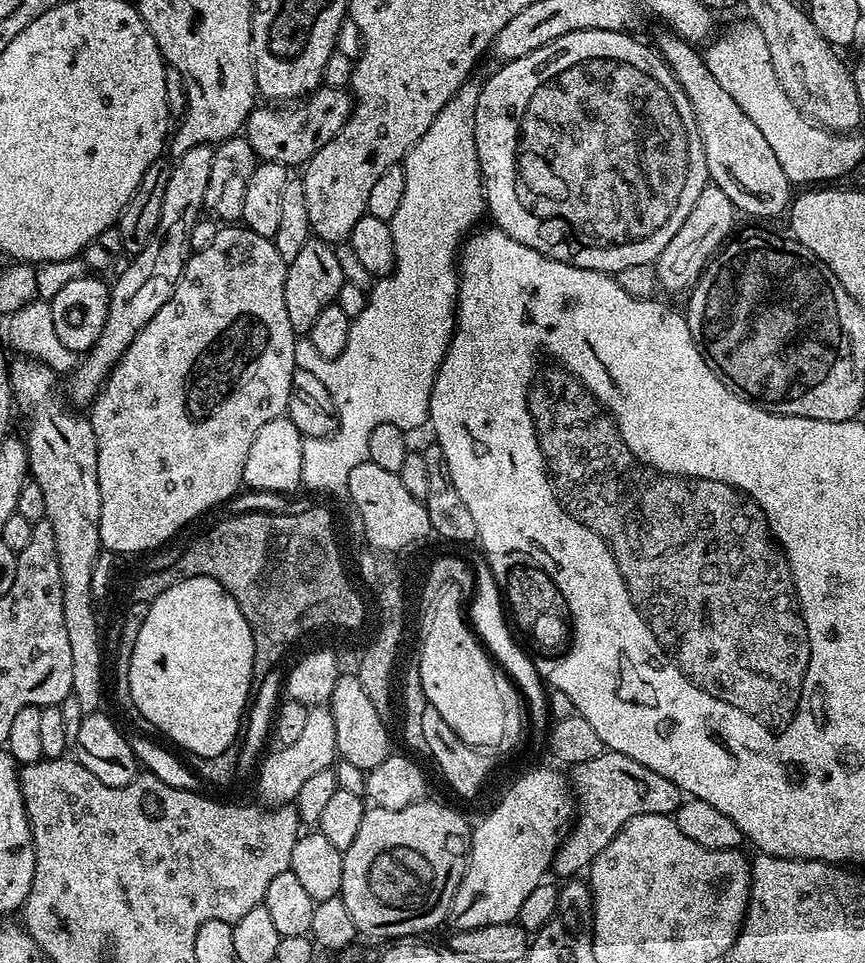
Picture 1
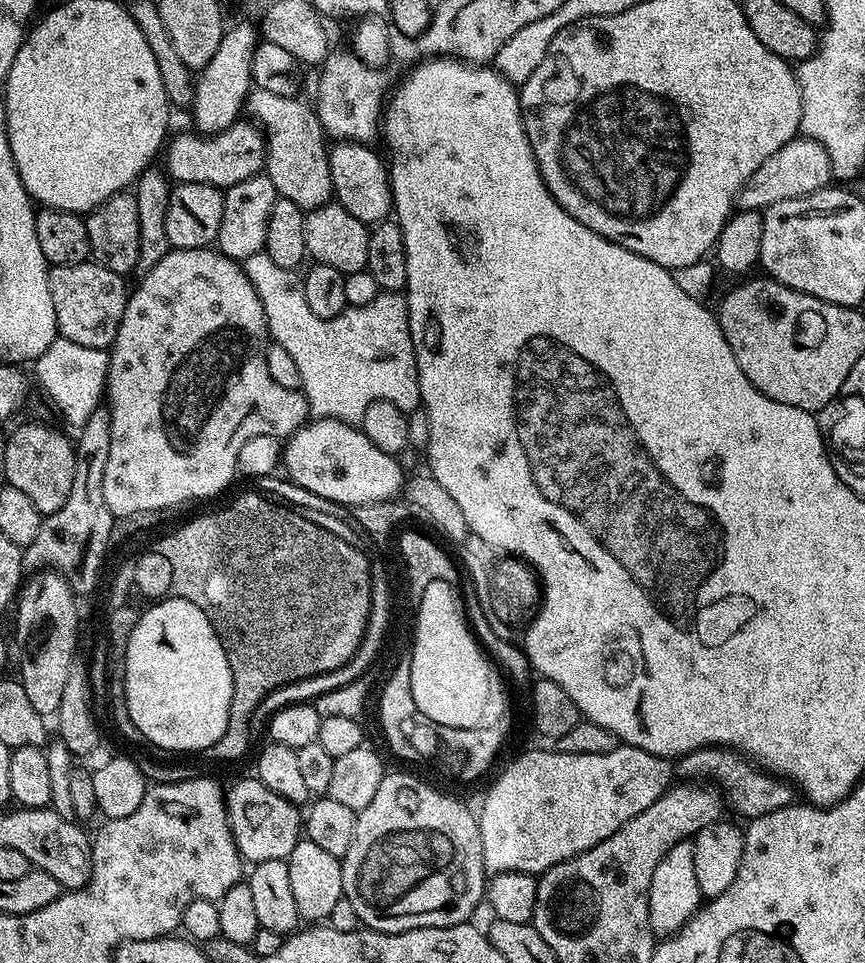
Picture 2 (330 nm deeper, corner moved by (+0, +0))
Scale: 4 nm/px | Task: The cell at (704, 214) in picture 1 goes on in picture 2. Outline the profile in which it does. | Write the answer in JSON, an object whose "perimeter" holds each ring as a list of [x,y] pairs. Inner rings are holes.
{"perimeter":[[[797,138],[786,142],[782,150],[774,150],[754,174],[744,183],[736,196],[735,207],[740,210],[763,210],[774,202],[782,202],[790,198],[802,198],[819,188],[829,187],[833,179],[832,163],[826,150],[817,140]]]}

